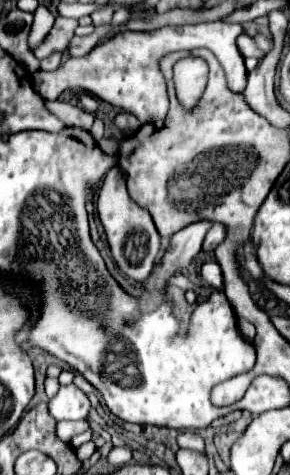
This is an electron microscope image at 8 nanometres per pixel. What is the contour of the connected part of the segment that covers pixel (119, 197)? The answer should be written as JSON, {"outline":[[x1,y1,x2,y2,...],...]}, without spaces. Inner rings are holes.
{"outline":[[112,167,106,173,102,187,98,189,96,207,98,207,98,217,104,225,106,237,108,237,112,257,118,263,120,271,126,273,134,281,146,281,146,277,150,277,156,265,156,257,160,251,160,235,152,223,150,213,144,207,140,207,136,201,132,201,126,189,124,173,118,167]]}

